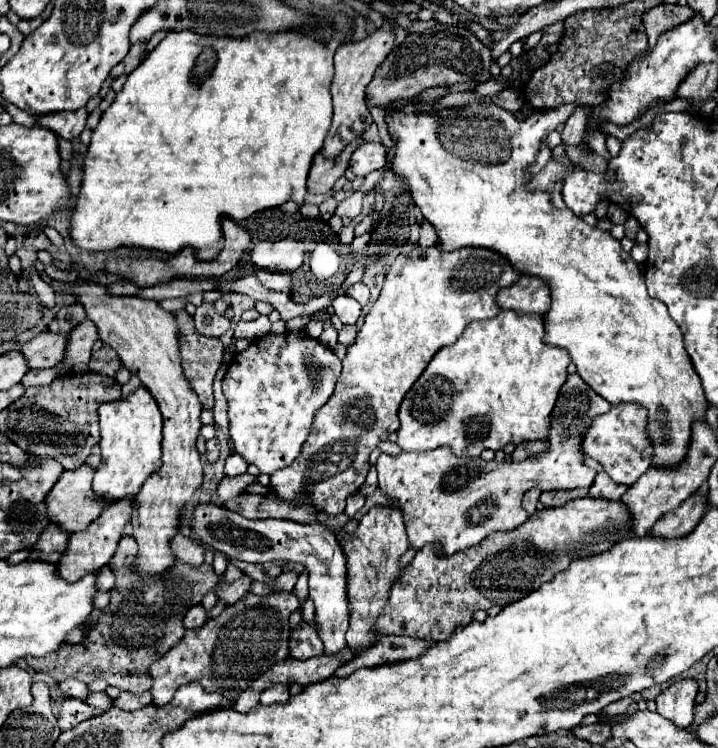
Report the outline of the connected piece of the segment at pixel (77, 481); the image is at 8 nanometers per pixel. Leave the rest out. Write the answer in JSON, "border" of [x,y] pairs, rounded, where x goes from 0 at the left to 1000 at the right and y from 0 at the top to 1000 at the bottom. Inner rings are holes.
{"border":[[[113,622],[110,627],[85,632],[82,643],[65,662],[65,683],[68,683],[74,699],[79,699],[88,707],[102,713],[102,710],[113,710],[116,705],[121,705],[127,697],[132,697],[141,689],[141,683],[149,672],[141,667],[141,662],[135,662],[130,656],[130,651],[127,651],[130,635],[132,635],[132,627],[124,622]]]}

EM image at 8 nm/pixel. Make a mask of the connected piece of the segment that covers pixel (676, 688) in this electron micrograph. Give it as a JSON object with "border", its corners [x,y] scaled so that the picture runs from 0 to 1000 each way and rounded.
{"border":[[[948,908],[937,913],[912,934],[915,953],[935,961],[943,972],[957,975],[965,967],[971,924],[974,924],[971,908]]]}

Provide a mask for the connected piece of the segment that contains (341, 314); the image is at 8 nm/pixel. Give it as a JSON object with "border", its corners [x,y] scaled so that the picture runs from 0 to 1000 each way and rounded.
{"border":[[[472,394],[464,405],[461,405],[461,410],[464,410],[464,418],[483,434],[492,434],[492,432],[497,432],[497,426],[500,426],[500,421],[503,421],[503,408],[494,402],[494,400],[489,400],[486,394]]]}

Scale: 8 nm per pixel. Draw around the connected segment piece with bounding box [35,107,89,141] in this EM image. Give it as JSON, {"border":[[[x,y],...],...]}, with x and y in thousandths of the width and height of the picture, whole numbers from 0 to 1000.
{"border":[[[110,146],[110,148],[82,148],[82,151],[71,151],[71,154],[49,154],[52,167],[65,170],[71,175],[77,175],[82,183],[99,189],[104,183],[113,180],[113,175],[118,172],[121,164],[121,146]]]}

